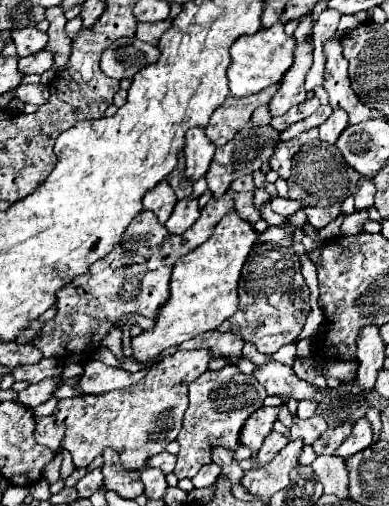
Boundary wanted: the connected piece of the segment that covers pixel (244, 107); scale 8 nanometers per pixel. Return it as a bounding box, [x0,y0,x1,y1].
[206,84,278,146]

